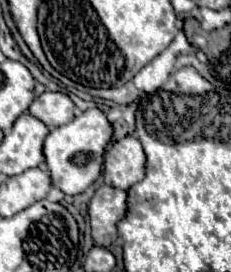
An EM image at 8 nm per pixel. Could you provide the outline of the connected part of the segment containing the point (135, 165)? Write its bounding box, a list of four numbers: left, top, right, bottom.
[104,135,146,189]

